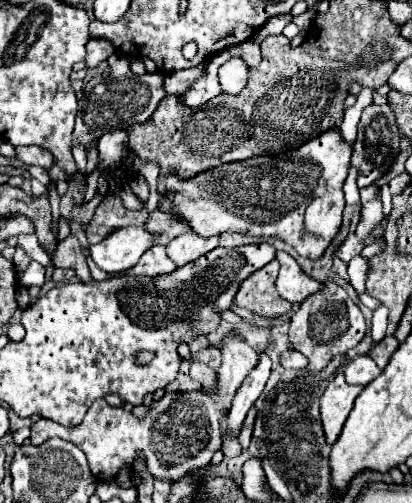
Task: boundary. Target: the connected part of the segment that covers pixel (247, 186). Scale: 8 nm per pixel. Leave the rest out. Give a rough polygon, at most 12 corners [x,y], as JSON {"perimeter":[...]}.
{"perimeter":[[352,146],[220,164],[158,194],[200,236],[274,236],[316,260]]}

